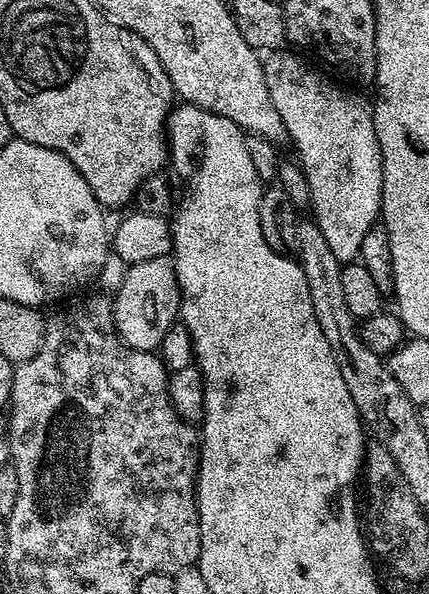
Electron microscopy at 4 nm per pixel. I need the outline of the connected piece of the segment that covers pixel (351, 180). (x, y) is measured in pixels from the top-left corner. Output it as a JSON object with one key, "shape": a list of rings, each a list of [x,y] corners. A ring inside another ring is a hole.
{"shape":[[[277,50],[263,60],[270,101],[274,101],[278,117],[282,117],[287,138],[296,146],[319,231],[341,264],[355,262],[363,238],[379,220],[381,207],[382,155],[371,104],[300,60],[299,54],[284,50]]]}

